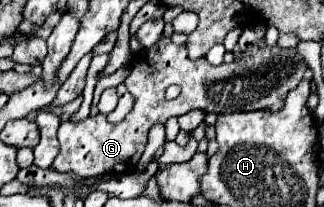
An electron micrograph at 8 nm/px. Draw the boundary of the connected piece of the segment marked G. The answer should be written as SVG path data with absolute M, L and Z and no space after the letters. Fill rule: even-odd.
M160 36L154 46L140 50L130 60L130 74L126 76L124 84L134 96L134 106L126 118L118 124L110 124L106 116L96 114L80 122L62 122L58 130L60 154L54 160L54 170L76 172L84 178L112 170L116 170L116 174L136 170L148 142L148 132L154 124L164 124L168 118L182 116L194 108L212 114L280 110L288 90L298 86L306 70L308 64L302 60L296 48L280 48L278 44L268 46L264 38L248 48L240 60L212 66L206 58L190 60L184 44L176 46L170 38ZM172 84L180 86L182 92L176 100L166 100L166 88Z

